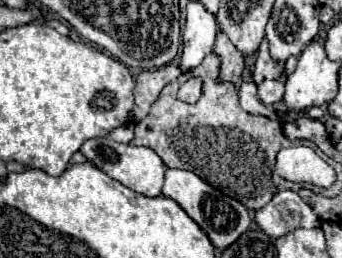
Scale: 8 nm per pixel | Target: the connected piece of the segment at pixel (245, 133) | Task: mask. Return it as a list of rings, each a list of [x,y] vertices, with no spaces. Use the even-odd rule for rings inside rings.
[[[209,53],[199,67],[183,73],[175,83],[165,85],[159,99],[151,105],[149,115],[135,125],[135,139],[131,143],[153,149],[167,167],[183,167],[187,171],[195,171],[195,175],[211,183],[215,189],[227,191],[231,197],[239,199],[249,211],[257,211],[265,207],[277,191],[271,181],[275,155],[285,147],[313,147],[313,143],[305,139],[289,141],[283,135],[279,121],[255,117],[243,111],[235,85],[219,83],[217,75],[219,57],[215,53]],[[187,77],[199,77],[203,81],[203,91],[195,105],[177,99],[177,89],[187,81]]]

